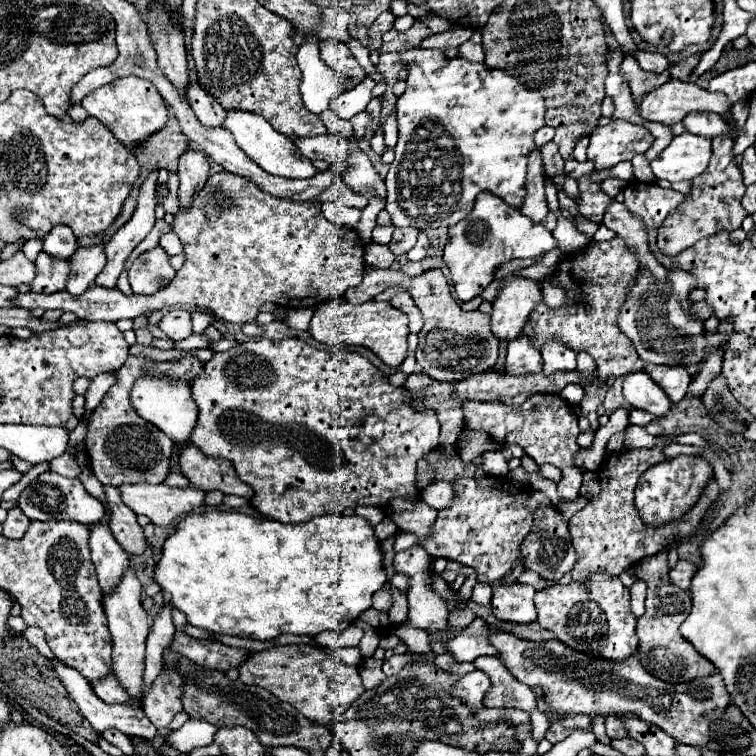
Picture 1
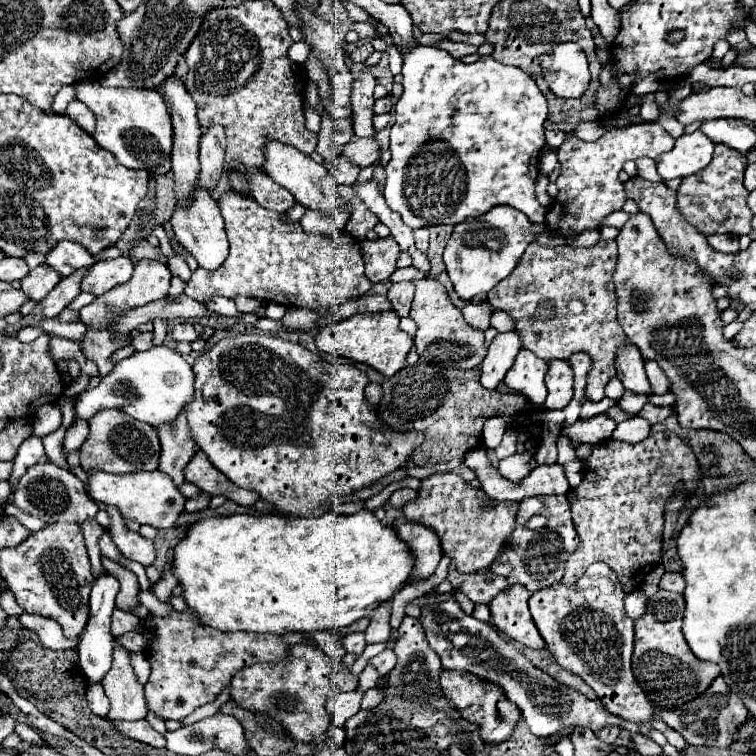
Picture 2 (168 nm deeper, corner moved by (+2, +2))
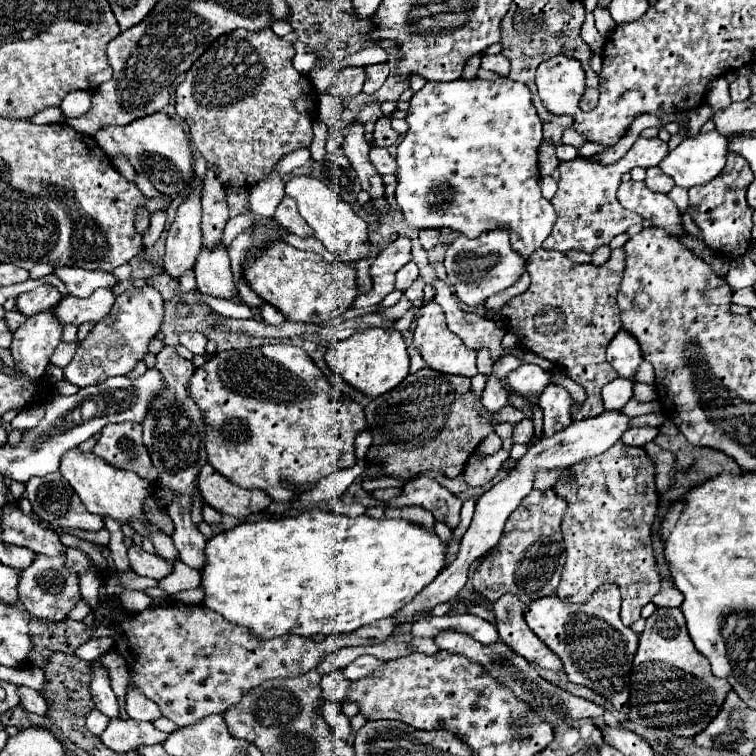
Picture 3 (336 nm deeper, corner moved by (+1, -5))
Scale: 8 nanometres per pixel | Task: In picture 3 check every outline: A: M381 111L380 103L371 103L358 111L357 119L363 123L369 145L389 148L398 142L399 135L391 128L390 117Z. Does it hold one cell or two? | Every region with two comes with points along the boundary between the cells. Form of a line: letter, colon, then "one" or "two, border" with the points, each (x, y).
A: two, border (383, 116), (381, 115), (374, 122), (371, 129), (372, 144)

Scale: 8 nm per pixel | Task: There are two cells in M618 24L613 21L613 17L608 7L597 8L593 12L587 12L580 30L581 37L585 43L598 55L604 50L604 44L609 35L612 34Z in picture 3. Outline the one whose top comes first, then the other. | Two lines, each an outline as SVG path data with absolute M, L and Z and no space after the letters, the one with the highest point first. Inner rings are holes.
M597 5L597 8L593 10L592 14L594 15L594 22L599 34L604 36L605 39L608 39L609 35L612 34L613 30L615 30L618 25L613 21L608 7Z
M592 12L586 13L580 33L585 43L589 48L591 48L591 50L593 50L594 53L597 53L598 55L602 53L606 39L604 36L599 34Z

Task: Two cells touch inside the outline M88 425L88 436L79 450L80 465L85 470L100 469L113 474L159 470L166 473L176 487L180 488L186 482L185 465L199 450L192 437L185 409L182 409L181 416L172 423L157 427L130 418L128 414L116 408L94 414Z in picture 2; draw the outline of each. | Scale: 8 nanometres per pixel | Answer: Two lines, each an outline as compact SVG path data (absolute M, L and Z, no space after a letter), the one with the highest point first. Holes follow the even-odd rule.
M115 408L94 414L88 425L88 436L79 450L82 469L100 469L113 474L158 470L160 442L156 430L149 423L130 418Z
M182 409L181 416L175 421L170 424L157 425L154 430L160 442L158 470L166 473L176 487L180 488L186 482L185 465L199 450L192 437L185 409Z

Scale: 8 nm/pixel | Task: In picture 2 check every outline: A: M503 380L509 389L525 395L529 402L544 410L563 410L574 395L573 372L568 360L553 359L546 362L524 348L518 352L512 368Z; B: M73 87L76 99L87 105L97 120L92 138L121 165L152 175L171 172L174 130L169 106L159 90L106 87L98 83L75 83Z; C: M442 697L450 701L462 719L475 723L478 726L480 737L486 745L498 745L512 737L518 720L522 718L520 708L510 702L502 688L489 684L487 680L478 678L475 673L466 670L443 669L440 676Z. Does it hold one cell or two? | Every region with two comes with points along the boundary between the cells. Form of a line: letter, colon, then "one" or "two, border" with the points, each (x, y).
A: two, border (547, 362), (548, 368), (544, 376), (546, 395), (542, 405)
B: one
C: one

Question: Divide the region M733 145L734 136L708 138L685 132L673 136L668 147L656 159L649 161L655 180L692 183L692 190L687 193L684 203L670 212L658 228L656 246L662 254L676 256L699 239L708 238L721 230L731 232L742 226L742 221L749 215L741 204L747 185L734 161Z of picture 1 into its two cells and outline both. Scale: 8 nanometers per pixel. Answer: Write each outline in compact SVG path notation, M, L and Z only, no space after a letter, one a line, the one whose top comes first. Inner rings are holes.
M685 132L673 136L668 147L649 163L655 180L692 182L708 168L712 151L711 138Z
M717 135L711 138L711 142L713 151L708 168L694 178L687 199L670 212L658 228L656 246L664 255L676 256L692 247L699 239L708 238L718 231L739 229L744 218L749 215L741 204L747 185L744 184L741 169L734 161L734 136Z

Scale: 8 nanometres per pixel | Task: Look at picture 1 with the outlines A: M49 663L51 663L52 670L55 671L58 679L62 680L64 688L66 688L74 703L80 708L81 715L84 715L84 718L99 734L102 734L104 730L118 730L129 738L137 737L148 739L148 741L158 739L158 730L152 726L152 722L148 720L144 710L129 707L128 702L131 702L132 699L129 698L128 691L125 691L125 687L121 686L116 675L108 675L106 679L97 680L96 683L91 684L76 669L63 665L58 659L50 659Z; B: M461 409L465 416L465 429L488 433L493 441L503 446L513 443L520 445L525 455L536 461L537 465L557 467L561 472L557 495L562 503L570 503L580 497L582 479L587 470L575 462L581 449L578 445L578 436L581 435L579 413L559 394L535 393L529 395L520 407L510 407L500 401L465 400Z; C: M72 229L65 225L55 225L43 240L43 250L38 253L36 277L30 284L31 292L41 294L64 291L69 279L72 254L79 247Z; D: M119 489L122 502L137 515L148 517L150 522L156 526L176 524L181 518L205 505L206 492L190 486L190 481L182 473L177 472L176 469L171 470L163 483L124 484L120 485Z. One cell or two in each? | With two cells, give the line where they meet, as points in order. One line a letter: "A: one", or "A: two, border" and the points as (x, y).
A: two, border (92, 684), (93, 692), (103, 702), (127, 704)
B: one
C: two, border (42, 250), (55, 258), (64, 258), (67, 261)
D: two, border (163, 483), (176, 487), (189, 486)

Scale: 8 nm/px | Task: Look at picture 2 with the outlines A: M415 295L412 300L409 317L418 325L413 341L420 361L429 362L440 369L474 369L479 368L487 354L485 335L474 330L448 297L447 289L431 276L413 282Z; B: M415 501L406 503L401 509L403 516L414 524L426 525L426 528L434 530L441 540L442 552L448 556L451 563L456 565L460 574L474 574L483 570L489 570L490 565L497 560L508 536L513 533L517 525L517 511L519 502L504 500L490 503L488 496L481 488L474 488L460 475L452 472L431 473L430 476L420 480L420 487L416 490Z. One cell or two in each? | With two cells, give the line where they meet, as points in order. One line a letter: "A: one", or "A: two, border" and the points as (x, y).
A: one
B: one

